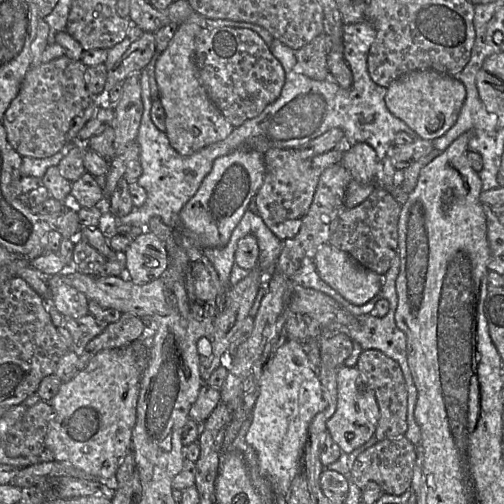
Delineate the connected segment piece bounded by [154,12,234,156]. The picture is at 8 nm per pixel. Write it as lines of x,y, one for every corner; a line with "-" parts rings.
195,12
186,22
177,26
169,45
159,55
154,70
158,98
165,111
165,133
171,147
184,156
225,139
234,129
210,100
197,74
195,40
202,30
203,18

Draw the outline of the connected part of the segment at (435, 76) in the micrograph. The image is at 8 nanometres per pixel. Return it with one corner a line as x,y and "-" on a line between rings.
418,70
394,80
387,89
385,103
389,111
404,121
419,138
433,141
456,123
465,98
465,86
457,77
435,70

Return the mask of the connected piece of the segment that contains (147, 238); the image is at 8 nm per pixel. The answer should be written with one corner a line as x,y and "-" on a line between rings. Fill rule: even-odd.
148,231
137,236
120,256
125,264
125,276
136,284
161,278
169,265
164,244

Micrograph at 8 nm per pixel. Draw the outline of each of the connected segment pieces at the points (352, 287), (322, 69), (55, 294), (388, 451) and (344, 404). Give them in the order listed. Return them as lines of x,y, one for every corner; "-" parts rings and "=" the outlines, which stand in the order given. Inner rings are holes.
329,243
319,248
313,261
320,278
354,305
364,305
381,292
383,286
382,276
363,267
349,254
=
326,33
317,36
311,43
295,50
295,71
305,76
323,81
329,76
327,57
330,52
330,39
=
63,275
47,277
52,302
64,317
80,318
89,314
87,296
63,280
=
404,435
394,439
378,441
356,458
347,477
361,490
368,483
376,482
385,494
401,495
411,487
413,466
417,454
417,446
413,445
=
343,365
337,370
337,405
334,414
326,422
326,428
343,453
351,453
368,442
374,436
379,421
380,411
374,391
368,384
365,391
358,389
356,381
361,375
356,366
-
348,433
351,433
353,438
347,438
345,434

